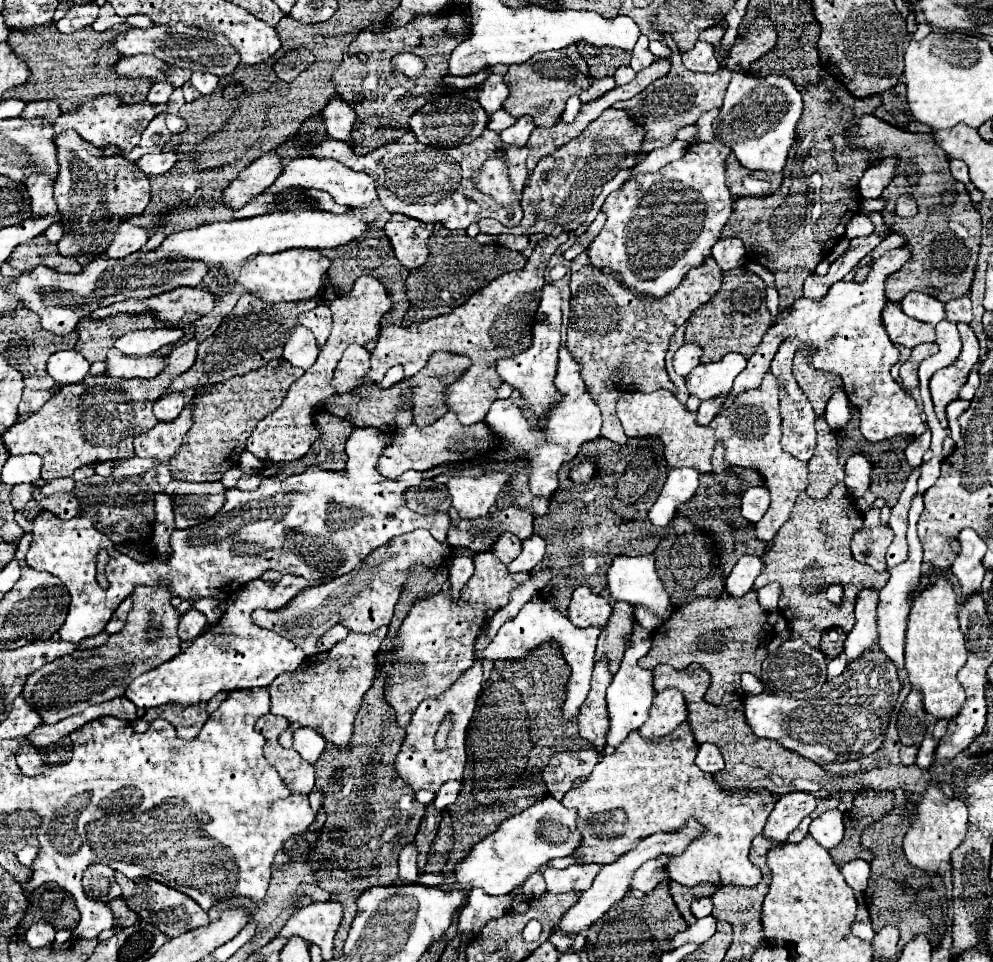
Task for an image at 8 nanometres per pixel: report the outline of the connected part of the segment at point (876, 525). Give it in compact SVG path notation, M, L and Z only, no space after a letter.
M868 506L864 512L864 524L852 536L852 556L858 562L872 566L878 572L886 570L886 550L894 540L894 532L880 522L880 508Z

